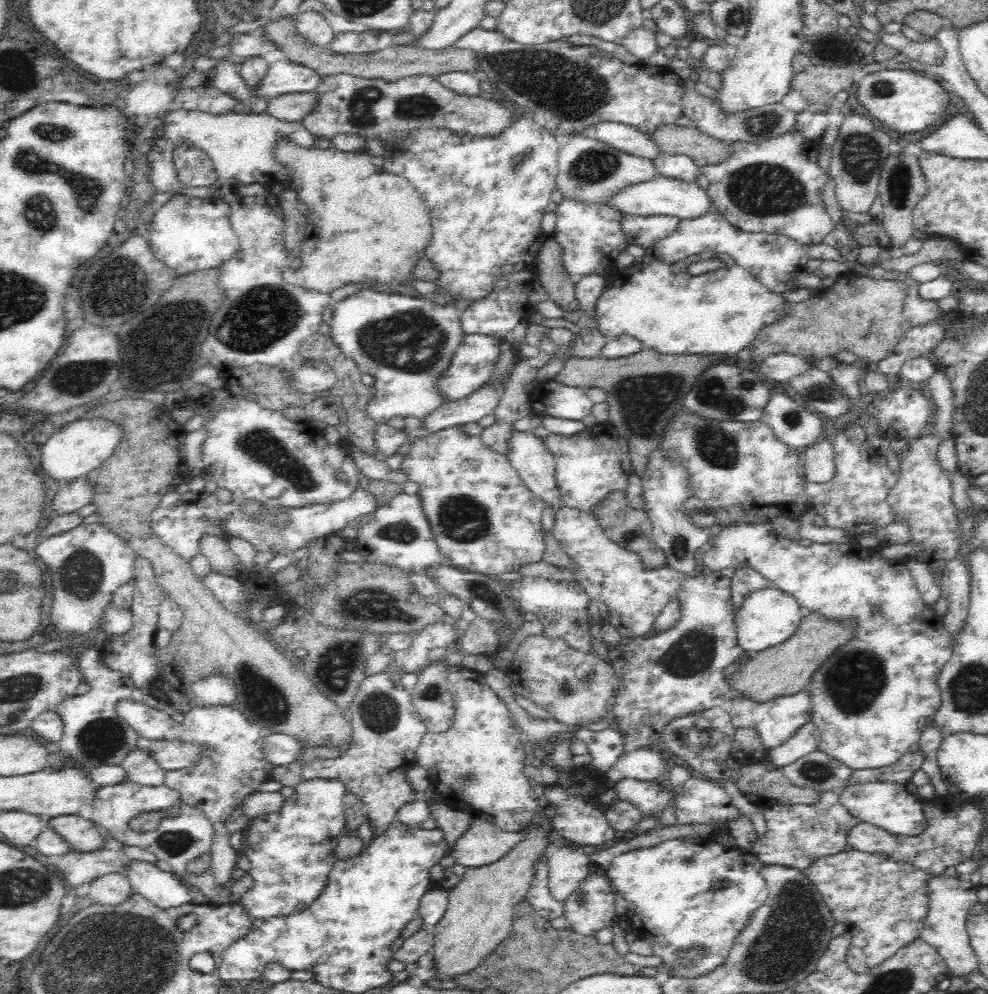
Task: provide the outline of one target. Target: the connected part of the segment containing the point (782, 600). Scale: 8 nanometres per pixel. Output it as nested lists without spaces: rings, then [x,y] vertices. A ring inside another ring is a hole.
[[[770,586],[753,590],[735,609],[737,644],[746,652],[758,652],[770,648],[790,638],[802,619],[800,605],[791,594]]]

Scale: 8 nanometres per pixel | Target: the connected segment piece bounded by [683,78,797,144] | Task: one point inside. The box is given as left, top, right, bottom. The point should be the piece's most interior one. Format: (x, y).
(772, 120)

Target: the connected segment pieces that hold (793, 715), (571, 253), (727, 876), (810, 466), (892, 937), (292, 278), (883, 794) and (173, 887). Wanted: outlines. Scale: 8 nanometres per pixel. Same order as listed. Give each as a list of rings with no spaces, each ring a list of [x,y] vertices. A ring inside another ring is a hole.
[[[806,689],[762,704],[754,704],[745,696],[734,697],[728,713],[735,729],[753,730],[765,750],[770,751],[782,746],[804,722],[810,720],[810,697]]]
[[[566,199],[557,207],[556,224],[551,237],[562,245],[562,261],[570,278],[577,283],[581,276],[594,271],[606,271],[609,278],[616,274],[618,269],[615,260],[629,246],[620,228],[622,212],[610,205],[586,205]]]
[[[674,837],[650,846],[636,847],[618,855],[610,866],[606,878],[613,891],[624,895],[628,901],[630,917],[638,924],[638,935],[650,942],[652,956],[668,966],[669,975],[662,978],[698,978],[712,974],[729,955],[736,934],[746,926],[748,917],[766,902],[768,888],[760,875],[762,862],[750,851],[739,852],[720,842],[704,841],[699,837]],[[702,946],[709,950],[706,966],[695,970],[684,968],[676,960],[676,949]]]
[[[831,439],[817,442],[806,450],[804,480],[808,483],[828,482],[835,471],[833,444]]]
[[[851,849],[818,857],[802,872],[823,896],[835,924],[844,924],[856,933],[846,956],[852,970],[868,970],[921,937],[928,912],[928,874],[922,870]]]
[[[286,133],[280,135],[275,140],[273,144],[273,157],[279,165],[282,165],[289,171],[289,176],[286,178],[288,187],[292,189],[292,192],[297,194],[297,199],[306,205],[307,209],[307,220],[309,223],[308,238],[302,246],[303,252],[299,267],[294,269],[294,272],[288,272],[288,278],[286,278],[292,287],[329,295],[336,288],[340,288],[340,286],[344,286],[349,282],[391,282],[398,284],[400,281],[413,281],[416,279],[413,275],[413,266],[418,258],[424,257],[424,246],[428,244],[428,238],[430,238],[430,230],[432,228],[430,228],[430,219],[426,208],[424,208],[424,204],[422,204],[422,198],[418,196],[418,192],[412,188],[412,185],[405,178],[390,174],[383,166],[376,166],[372,162],[372,156],[365,150],[352,153],[344,152],[337,149],[333,144],[327,149],[304,148],[294,143]]]
[[[868,782],[848,786],[838,792],[840,806],[852,815],[858,823],[864,822],[885,830],[888,834],[908,836],[920,834],[925,822],[921,798],[913,788],[893,782]]]
[[[132,859],[132,862],[128,862],[128,866],[124,867],[124,874],[129,879],[133,893],[140,894],[162,910],[191,903],[192,898],[188,888],[174,875],[163,872],[155,864]]]

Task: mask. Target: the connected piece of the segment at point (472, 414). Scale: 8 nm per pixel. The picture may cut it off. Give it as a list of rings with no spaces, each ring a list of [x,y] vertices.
[[[496,383],[484,384],[467,398],[444,403],[432,410],[422,419],[422,429],[436,433],[450,426],[479,423],[485,416],[495,412],[501,393],[502,390],[496,389]]]

